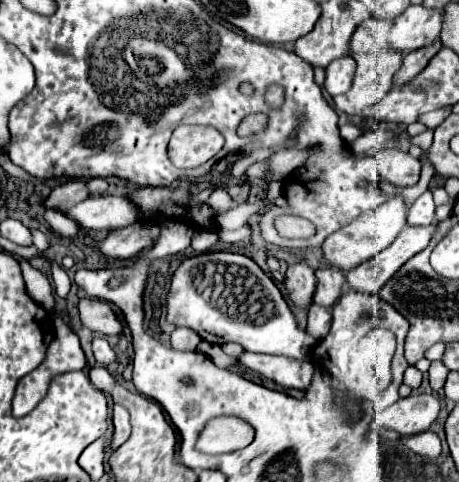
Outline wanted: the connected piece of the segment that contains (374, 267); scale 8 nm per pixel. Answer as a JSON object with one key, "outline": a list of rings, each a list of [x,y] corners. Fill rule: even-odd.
{"outline":[[[436,224],[418,226],[418,228],[404,226],[388,248],[384,248],[374,258],[350,270],[350,274],[346,274],[348,290],[364,292],[364,294],[378,294],[380,288],[396,274],[396,270],[402,264],[406,264],[414,254],[422,252],[428,246],[434,226]]]}

